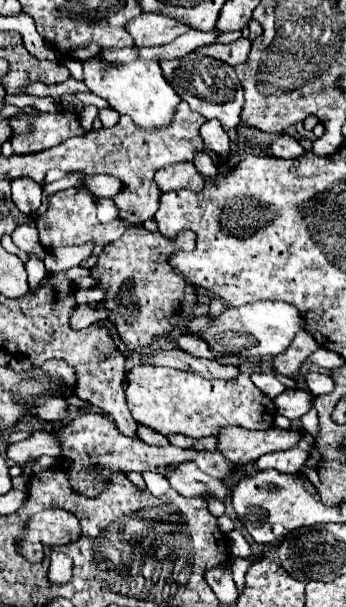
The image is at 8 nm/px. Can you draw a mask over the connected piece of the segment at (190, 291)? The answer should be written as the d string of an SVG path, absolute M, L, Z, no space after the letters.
M128 226L126 232L112 244L104 246L98 256L92 276L100 278L100 288L106 290L106 300L90 306L104 306L110 310L110 324L118 330L120 340L130 350L148 348L150 338L166 334L178 324L180 318L176 314L190 314L196 306L194 288L166 262L170 252L178 248L190 250L192 246L196 246L196 236L190 230L180 232L176 240L168 240L160 232L152 234L142 226Z

